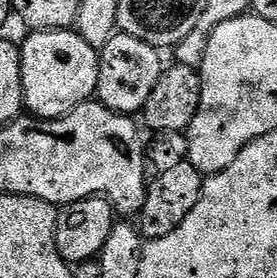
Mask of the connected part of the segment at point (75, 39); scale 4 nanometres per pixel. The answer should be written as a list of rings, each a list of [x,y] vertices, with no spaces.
[[[56,28],[50,32],[28,33],[25,41],[20,41],[21,69],[23,70],[23,98],[25,99],[24,111],[28,115],[36,116],[38,120],[54,120],[66,116],[86,102],[92,101],[97,95],[99,82],[99,62],[97,61],[98,49],[87,46],[83,38],[75,30]]]

